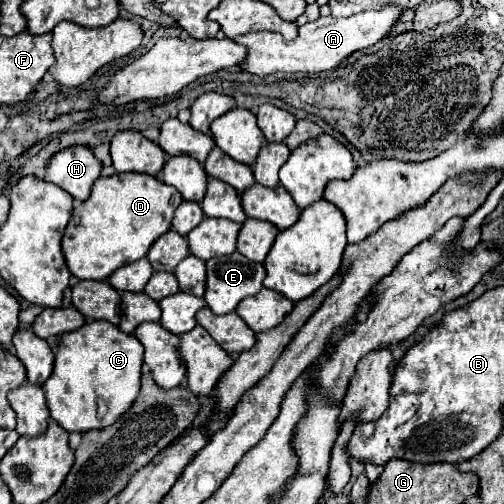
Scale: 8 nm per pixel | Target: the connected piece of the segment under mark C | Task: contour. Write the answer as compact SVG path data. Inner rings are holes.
M86 322L76 332L68 332L62 338L48 340L54 352L52 376L44 382L44 392L52 418L68 432L88 432L112 426L136 400L140 390L140 368L144 362L144 348L132 336L120 332L118 326L110 322Z

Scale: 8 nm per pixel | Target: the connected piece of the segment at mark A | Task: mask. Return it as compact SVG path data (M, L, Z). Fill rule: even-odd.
M386 4L380 10L366 10L348 18L318 18L314 22L308 22L300 26L298 36L292 42L286 42L278 32L252 32L248 36L242 36L240 44L248 48L248 60L240 66L240 70L266 76L274 72L284 72L284 74L316 74L324 70L334 70L344 62L350 54L356 50L364 50L380 42L382 38L388 36L388 32L402 22L402 16L406 14L408 8L396 6L396 4Z

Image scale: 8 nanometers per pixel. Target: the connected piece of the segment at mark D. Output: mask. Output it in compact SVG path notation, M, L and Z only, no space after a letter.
M114 174L110 178L96 180L90 198L82 202L82 206L74 208L72 214L76 218L70 218L64 230L62 252L70 272L80 280L106 280L116 268L144 258L154 240L158 240L162 234L170 230L174 212L182 200L182 194L174 186L168 186L162 180L152 178L148 174Z

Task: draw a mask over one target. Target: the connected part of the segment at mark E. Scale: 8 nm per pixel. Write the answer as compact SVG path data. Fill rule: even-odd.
M240 252L220 256L220 258L212 258L212 260L206 262L206 268L208 268L208 280L206 280L204 300L214 314L234 312L234 308L240 304L240 300L244 300L248 296L254 296L262 290L262 280L266 276L264 264L252 262L246 256L242 256Z

